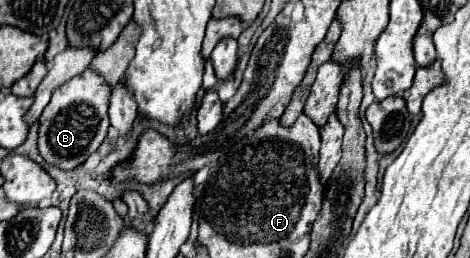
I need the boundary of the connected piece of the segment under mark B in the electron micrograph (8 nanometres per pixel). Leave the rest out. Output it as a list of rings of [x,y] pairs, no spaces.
[[[86,69],[84,73],[72,77],[62,87],[52,93],[52,101],[40,115],[38,129],[38,149],[46,163],[56,165],[60,169],[76,169],[92,155],[100,143],[106,139],[110,121],[108,121],[108,99],[110,89],[104,79]]]

